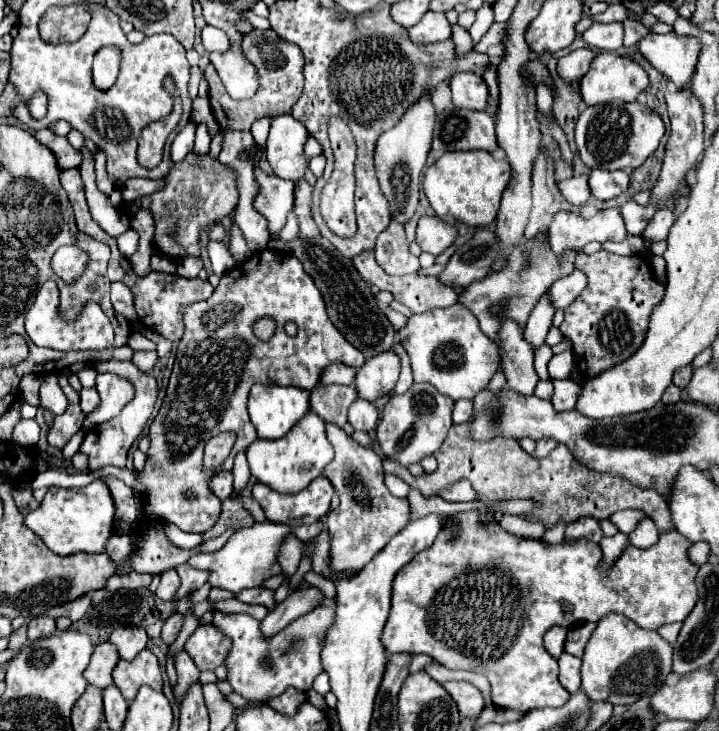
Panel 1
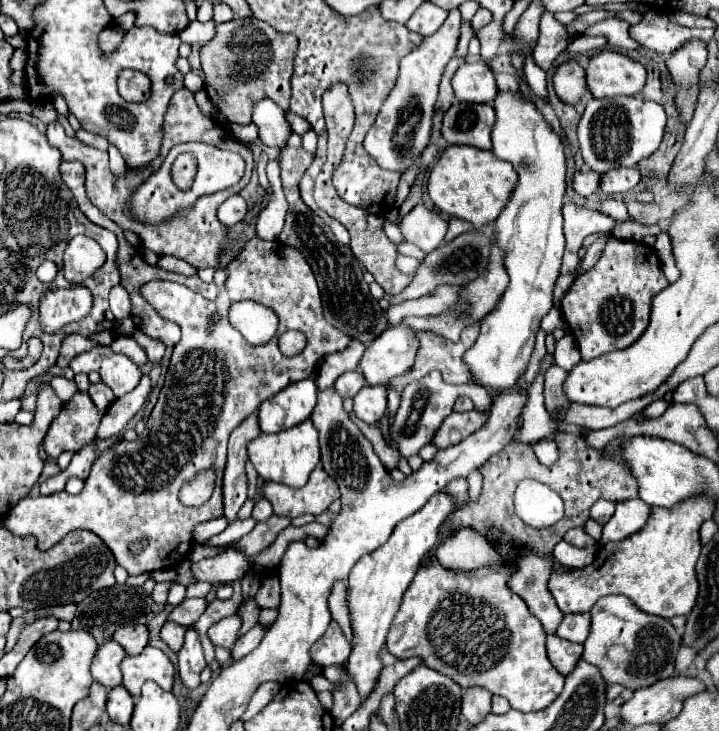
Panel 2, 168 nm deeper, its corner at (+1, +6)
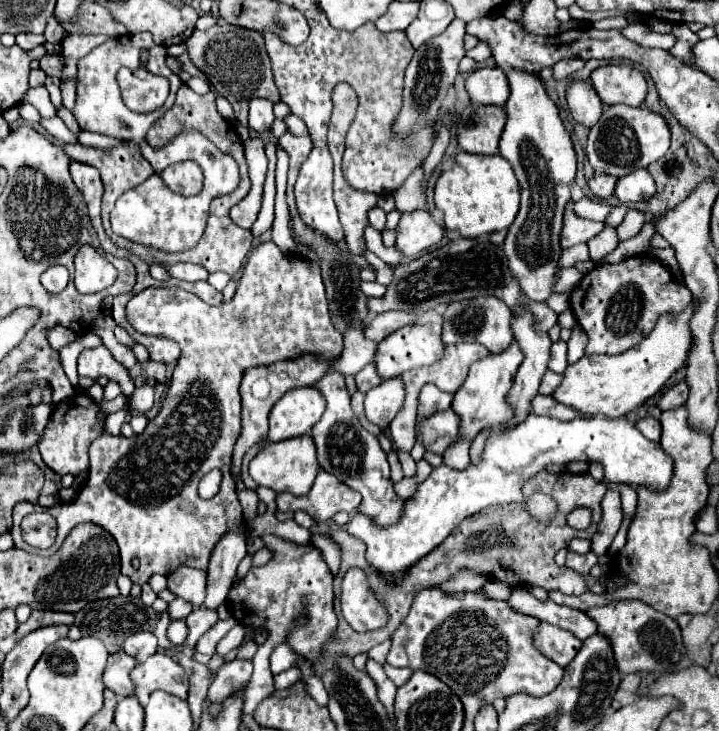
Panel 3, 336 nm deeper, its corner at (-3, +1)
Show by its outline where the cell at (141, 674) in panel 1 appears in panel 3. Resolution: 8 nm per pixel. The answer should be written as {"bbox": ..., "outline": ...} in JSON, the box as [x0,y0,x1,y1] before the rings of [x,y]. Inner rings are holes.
{"bbox":[131,653,189,707],"outline":[[[163,653],[151,655],[145,663],[137,665],[131,673],[135,683],[135,697],[145,707],[147,699],[153,691],[165,691],[179,699],[187,699],[189,691],[189,677],[185,669]]]}

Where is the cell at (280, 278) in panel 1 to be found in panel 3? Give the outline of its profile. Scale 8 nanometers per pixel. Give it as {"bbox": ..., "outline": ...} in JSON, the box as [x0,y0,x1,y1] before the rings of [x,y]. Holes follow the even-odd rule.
{"bbox":[11,241,343,585],"outline":[[[273,241],[261,243],[253,249],[243,269],[243,277],[239,281],[237,293],[229,303],[211,307],[203,303],[197,295],[191,295],[189,291],[183,291],[183,289],[145,289],[127,303],[127,321],[133,325],[137,333],[155,335],[155,337],[165,335],[167,339],[175,339],[175,343],[181,347],[181,357],[175,365],[167,399],[163,401],[163,407],[157,413],[157,429],[155,429],[155,419],[149,421],[149,425],[141,435],[133,435],[133,437],[111,435],[103,429],[101,435],[89,445],[89,475],[81,485],[77,497],[69,503],[57,503],[51,509],[43,509],[41,505],[33,505],[33,503],[17,503],[13,507],[11,535],[17,549],[39,553],[39,555],[53,555],[57,553],[57,549],[61,547],[61,543],[65,541],[65,537],[75,525],[85,521],[99,523],[115,537],[119,545],[121,573],[127,575],[133,583],[143,585],[151,575],[155,573],[167,575],[181,565],[207,571],[209,557],[217,541],[227,531],[231,529],[237,531],[241,525],[245,525],[243,511],[235,493],[235,481],[229,473],[233,447],[241,431],[239,383],[241,383],[243,371],[249,369],[251,365],[271,365],[275,361],[295,359],[305,351],[317,353],[323,359],[339,357],[343,351],[343,335],[331,325],[331,315],[329,315],[329,305],[327,305],[319,265],[313,261],[287,257]],[[211,469],[219,469],[223,473],[223,483],[219,493],[213,499],[205,501],[197,495],[197,485],[201,477]],[[33,511],[51,513],[59,525],[57,541],[51,549],[45,549],[45,551],[35,549],[23,543],[19,535],[21,519]],[[135,557],[141,563],[139,569],[133,569],[131,565]]]}

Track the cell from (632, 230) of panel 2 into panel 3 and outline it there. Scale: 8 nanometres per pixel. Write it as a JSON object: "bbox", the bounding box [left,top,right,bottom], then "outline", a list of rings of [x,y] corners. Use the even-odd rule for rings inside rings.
{"bbox":[617,209,645,241],"outline":[[[629,209],[629,211],[625,213],[625,219],[617,225],[617,235],[619,235],[619,239],[625,241],[625,239],[637,235],[643,223],[645,223],[645,215],[643,215],[641,211],[637,211],[637,209]]]}

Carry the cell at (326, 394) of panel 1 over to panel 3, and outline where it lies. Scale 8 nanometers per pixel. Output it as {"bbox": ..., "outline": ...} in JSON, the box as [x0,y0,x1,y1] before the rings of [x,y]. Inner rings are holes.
{"bbox":[355,363,383,393],"outline":[[[371,363],[371,365],[367,365],[363,371],[359,371],[359,373],[355,375],[355,381],[357,381],[357,389],[365,393],[365,391],[377,387],[383,379],[379,377],[379,373],[377,373],[377,369],[375,369],[375,363]]]}

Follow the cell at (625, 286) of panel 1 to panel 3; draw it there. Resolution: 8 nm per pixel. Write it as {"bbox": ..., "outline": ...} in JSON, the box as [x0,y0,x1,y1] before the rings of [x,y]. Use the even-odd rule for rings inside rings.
{"bbox":[571,255,691,355],"outline":[[[635,255],[615,265],[599,265],[593,271],[589,271],[571,293],[571,311],[575,313],[577,323],[589,337],[589,343],[585,349],[587,355],[593,355],[593,353],[617,355],[637,347],[639,341],[651,333],[651,329],[655,327],[661,315],[665,313],[677,315],[689,303],[691,303],[691,291],[687,291],[687,287],[681,281],[677,281],[677,277],[669,271],[667,265],[663,265],[651,255],[643,255],[643,257]]]}

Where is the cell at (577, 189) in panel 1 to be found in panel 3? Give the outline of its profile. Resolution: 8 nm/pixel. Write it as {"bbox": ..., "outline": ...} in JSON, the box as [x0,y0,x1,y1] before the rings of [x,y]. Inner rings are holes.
{"bbox":[589,175,617,199],"outline":[[[593,175],[589,179],[589,189],[593,191],[593,195],[597,199],[611,199],[613,191],[615,191],[615,183],[617,183],[617,177],[611,177],[611,175]]]}

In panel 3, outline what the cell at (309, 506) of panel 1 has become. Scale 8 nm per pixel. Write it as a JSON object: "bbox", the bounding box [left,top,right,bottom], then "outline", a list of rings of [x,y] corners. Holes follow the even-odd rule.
{"bbox":[277,471,361,523],"outline":[[[327,471],[317,473],[317,479],[315,479],[311,491],[303,497],[295,497],[289,493],[277,495],[279,511],[303,509],[311,515],[311,519],[315,523],[331,519],[337,511],[355,513],[359,505],[361,505],[361,495]]]}

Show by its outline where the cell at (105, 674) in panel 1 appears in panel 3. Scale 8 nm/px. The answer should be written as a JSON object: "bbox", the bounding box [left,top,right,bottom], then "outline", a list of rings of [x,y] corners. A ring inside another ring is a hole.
{"bbox":[103,651,135,697],"outline":[[[117,651],[117,653],[109,655],[107,669],[103,673],[103,681],[105,681],[107,689],[111,689],[119,697],[133,695],[135,685],[129,677],[133,667],[135,667],[135,659],[131,659],[125,651]]]}

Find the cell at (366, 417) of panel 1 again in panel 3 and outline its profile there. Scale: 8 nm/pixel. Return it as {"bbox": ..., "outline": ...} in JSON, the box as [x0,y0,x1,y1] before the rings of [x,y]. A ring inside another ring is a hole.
{"bbox":[365,377,405,429],"outline":[[[401,377],[385,379],[379,387],[367,391],[365,397],[365,413],[371,423],[375,423],[379,429],[389,427],[393,417],[403,407],[405,399],[405,385]]]}

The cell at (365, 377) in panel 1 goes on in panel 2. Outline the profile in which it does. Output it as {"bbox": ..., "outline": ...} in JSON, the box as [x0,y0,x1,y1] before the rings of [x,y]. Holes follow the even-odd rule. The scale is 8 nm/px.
{"bbox":[359,326,417,386],"outline":[[[391,326],[383,332],[383,336],[375,338],[371,346],[367,346],[359,370],[365,376],[369,386],[389,384],[395,376],[407,372],[413,366],[417,352],[415,332],[407,326]]]}

